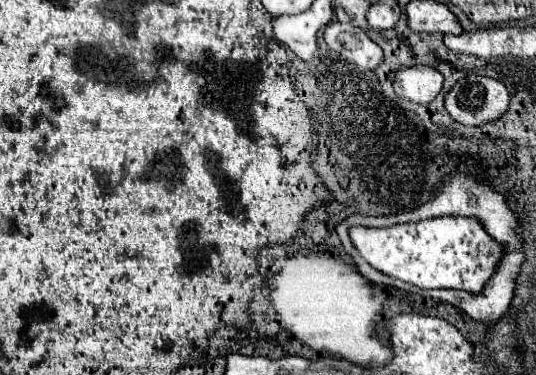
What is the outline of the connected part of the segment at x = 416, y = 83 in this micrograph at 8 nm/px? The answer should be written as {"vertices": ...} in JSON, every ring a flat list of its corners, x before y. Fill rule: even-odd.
{"vertices":[[409,66,395,70,393,88,399,96,417,104,431,102,443,86,443,76,431,66]]}

